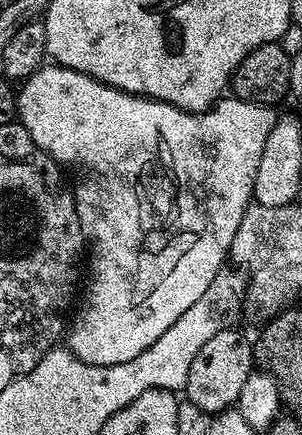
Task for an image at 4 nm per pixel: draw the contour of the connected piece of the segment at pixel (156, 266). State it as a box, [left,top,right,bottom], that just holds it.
[16,64,278,366]

